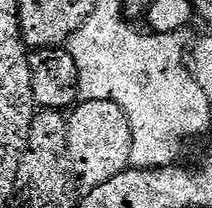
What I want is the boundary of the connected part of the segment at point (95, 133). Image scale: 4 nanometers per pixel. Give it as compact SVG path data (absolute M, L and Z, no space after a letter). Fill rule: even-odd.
M81 101L73 106L65 122L67 127L67 151L69 169L72 176L88 191L115 179L123 170L130 168L131 127L127 115L115 103L110 101Z

